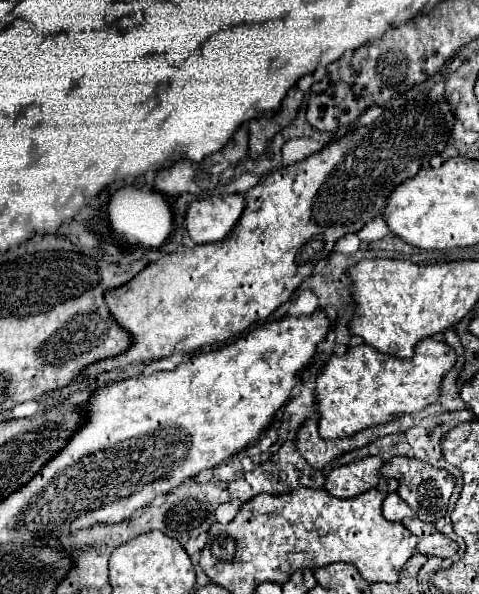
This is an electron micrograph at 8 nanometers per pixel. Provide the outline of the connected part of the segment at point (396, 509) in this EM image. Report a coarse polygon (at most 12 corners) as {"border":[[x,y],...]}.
{"border":[[397,492],[383,500],[383,516],[391,522],[413,518]]}

